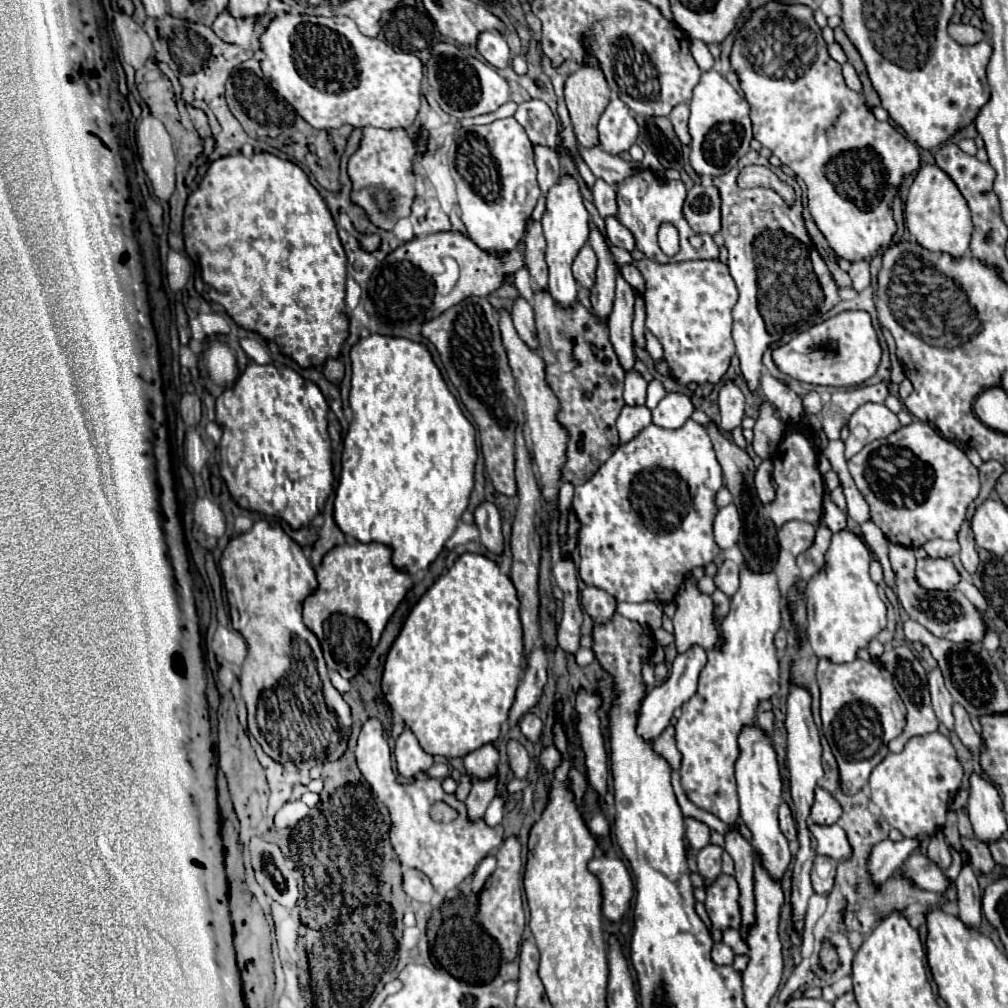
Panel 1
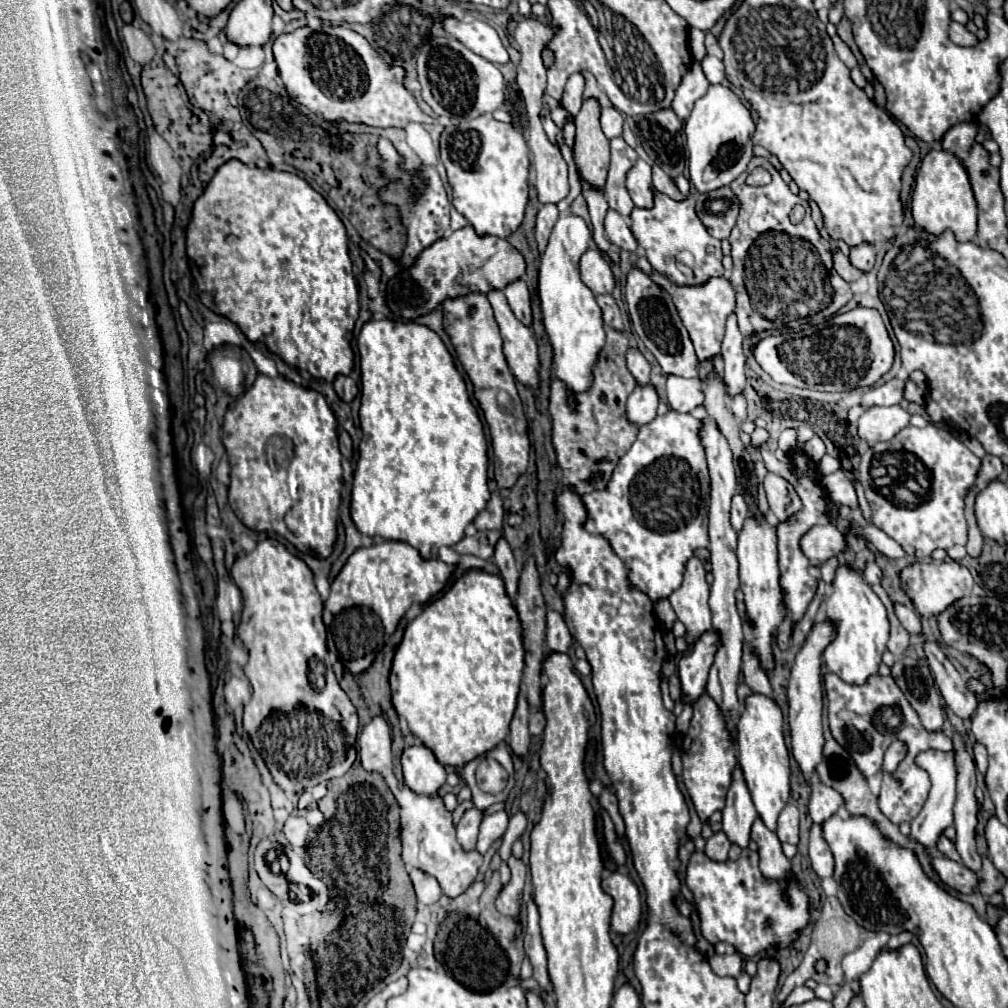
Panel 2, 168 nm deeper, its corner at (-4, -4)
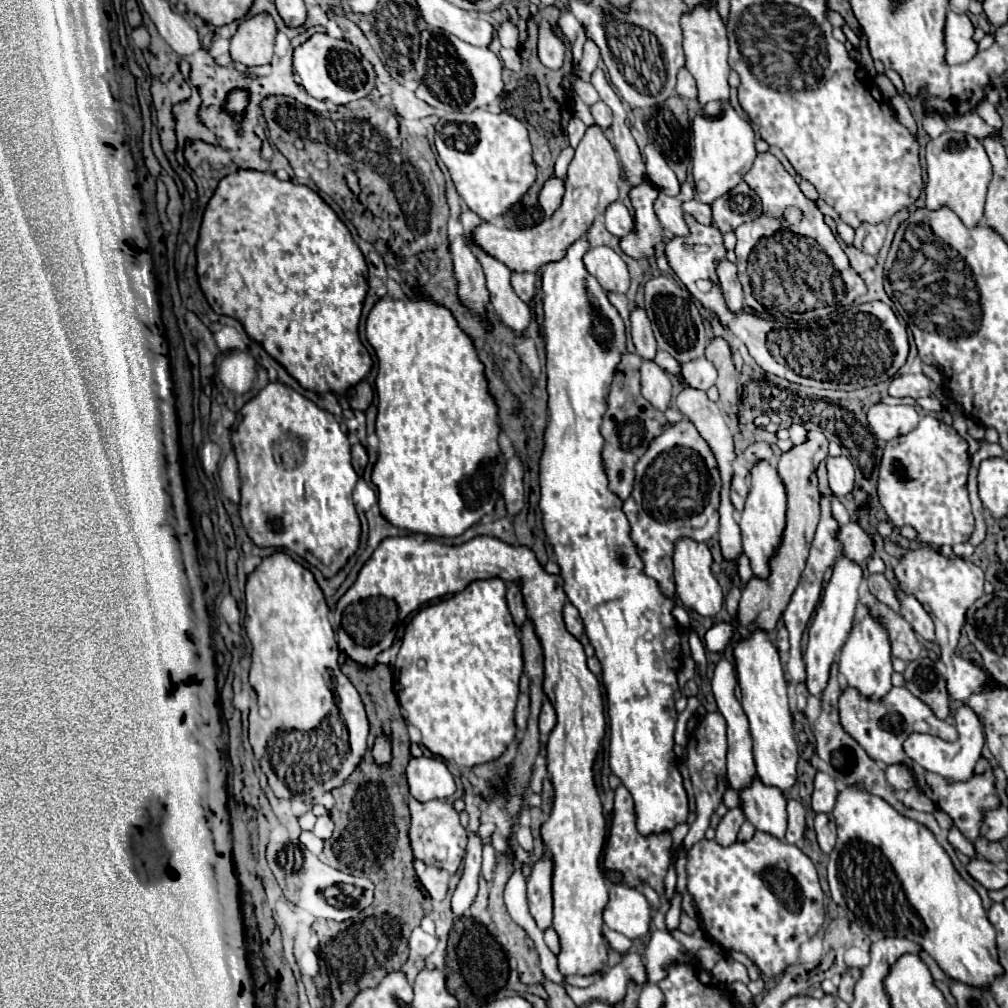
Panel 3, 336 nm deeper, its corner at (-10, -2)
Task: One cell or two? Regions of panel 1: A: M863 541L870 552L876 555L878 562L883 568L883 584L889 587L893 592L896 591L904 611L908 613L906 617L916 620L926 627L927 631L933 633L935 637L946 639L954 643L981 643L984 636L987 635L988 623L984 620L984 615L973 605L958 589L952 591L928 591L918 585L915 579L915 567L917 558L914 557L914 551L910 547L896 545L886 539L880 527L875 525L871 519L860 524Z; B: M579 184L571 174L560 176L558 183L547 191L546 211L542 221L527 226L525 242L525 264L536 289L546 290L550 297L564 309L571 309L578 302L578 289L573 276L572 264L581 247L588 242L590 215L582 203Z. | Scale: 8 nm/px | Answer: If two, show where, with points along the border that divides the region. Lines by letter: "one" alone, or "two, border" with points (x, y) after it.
A: two, border (890, 544), (888, 546), (888, 558), (894, 576), (893, 589)
B: two, border (541, 222), (545, 241), (544, 260), (547, 267), (547, 284), (545, 289)

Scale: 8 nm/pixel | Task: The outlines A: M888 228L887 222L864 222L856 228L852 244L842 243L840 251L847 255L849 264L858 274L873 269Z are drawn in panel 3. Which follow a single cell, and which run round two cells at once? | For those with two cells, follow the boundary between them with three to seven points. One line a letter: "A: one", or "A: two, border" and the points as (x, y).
A: two, border (851, 245), (863, 252), (875, 256)

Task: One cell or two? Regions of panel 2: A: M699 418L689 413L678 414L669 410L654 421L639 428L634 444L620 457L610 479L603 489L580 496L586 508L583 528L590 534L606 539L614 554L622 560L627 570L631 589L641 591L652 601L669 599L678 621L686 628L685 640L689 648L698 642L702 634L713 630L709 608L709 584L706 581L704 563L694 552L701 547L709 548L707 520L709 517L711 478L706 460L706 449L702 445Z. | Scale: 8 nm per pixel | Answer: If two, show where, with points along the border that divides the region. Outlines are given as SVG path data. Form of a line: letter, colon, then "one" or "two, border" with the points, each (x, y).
A: two, border (695, 556), (685, 565), (681, 582), (667, 598)

